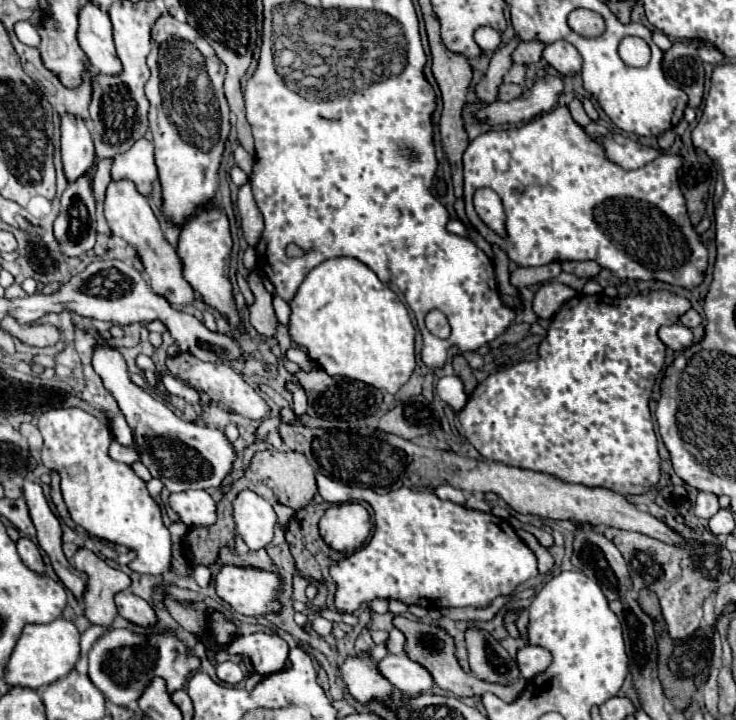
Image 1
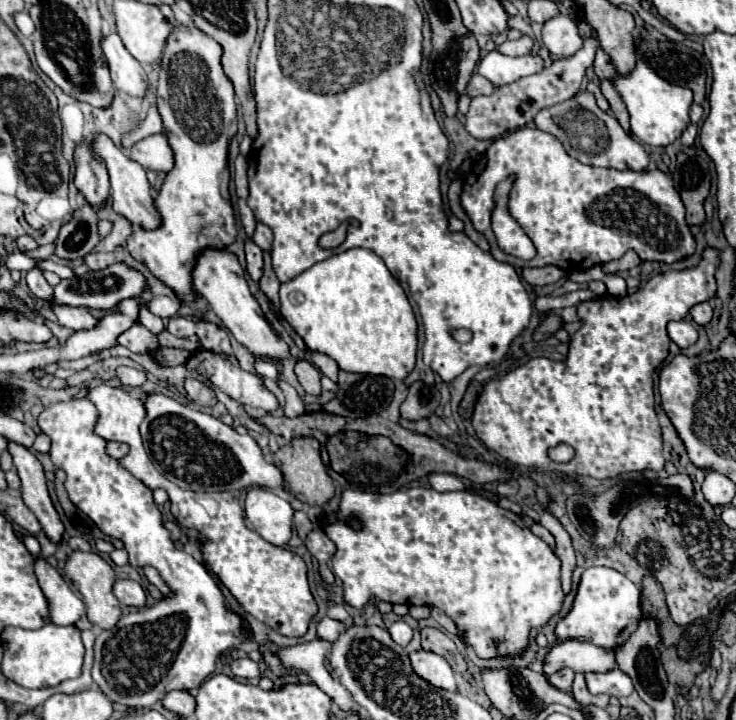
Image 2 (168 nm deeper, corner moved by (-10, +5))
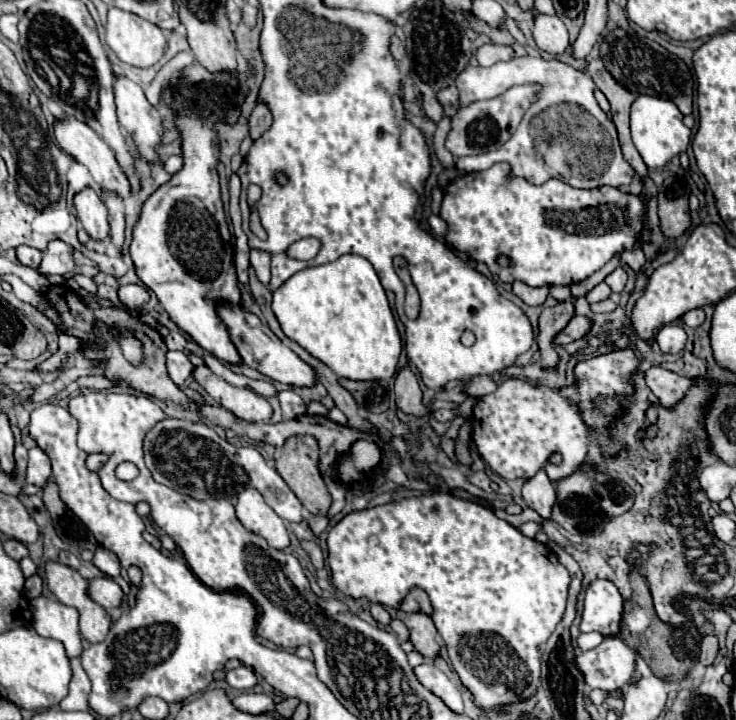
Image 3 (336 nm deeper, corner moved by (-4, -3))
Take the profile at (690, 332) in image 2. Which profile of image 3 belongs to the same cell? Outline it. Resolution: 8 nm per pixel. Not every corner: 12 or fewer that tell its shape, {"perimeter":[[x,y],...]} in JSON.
{"perimeter":[[665,325],[655,341],[663,353],[679,353],[687,333],[681,325]]}

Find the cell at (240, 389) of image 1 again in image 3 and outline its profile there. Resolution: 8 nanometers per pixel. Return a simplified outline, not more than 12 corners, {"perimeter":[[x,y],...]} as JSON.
{"perimeter":[[207,365],[193,377],[219,405],[251,423],[271,419],[265,397],[219,379]]}

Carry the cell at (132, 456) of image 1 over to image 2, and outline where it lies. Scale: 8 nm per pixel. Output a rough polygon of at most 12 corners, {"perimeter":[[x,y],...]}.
{"perimeter":[[109,441],[107,453],[121,459],[129,453],[125,443]]}

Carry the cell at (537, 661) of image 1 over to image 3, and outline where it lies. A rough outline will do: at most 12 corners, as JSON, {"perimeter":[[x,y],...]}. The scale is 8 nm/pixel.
{"perimeter":[[619,637],[577,657],[585,683],[621,689],[637,651]]}

